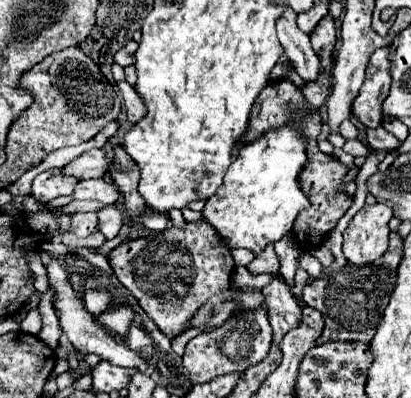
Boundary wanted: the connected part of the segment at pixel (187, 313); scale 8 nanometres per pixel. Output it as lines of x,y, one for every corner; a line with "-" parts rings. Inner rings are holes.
191,221
185,227
171,225
165,231
121,243
109,253
109,265
119,283
169,339
185,331
183,325
187,317
191,317
211,293
229,289
235,269
231,251
207,221

